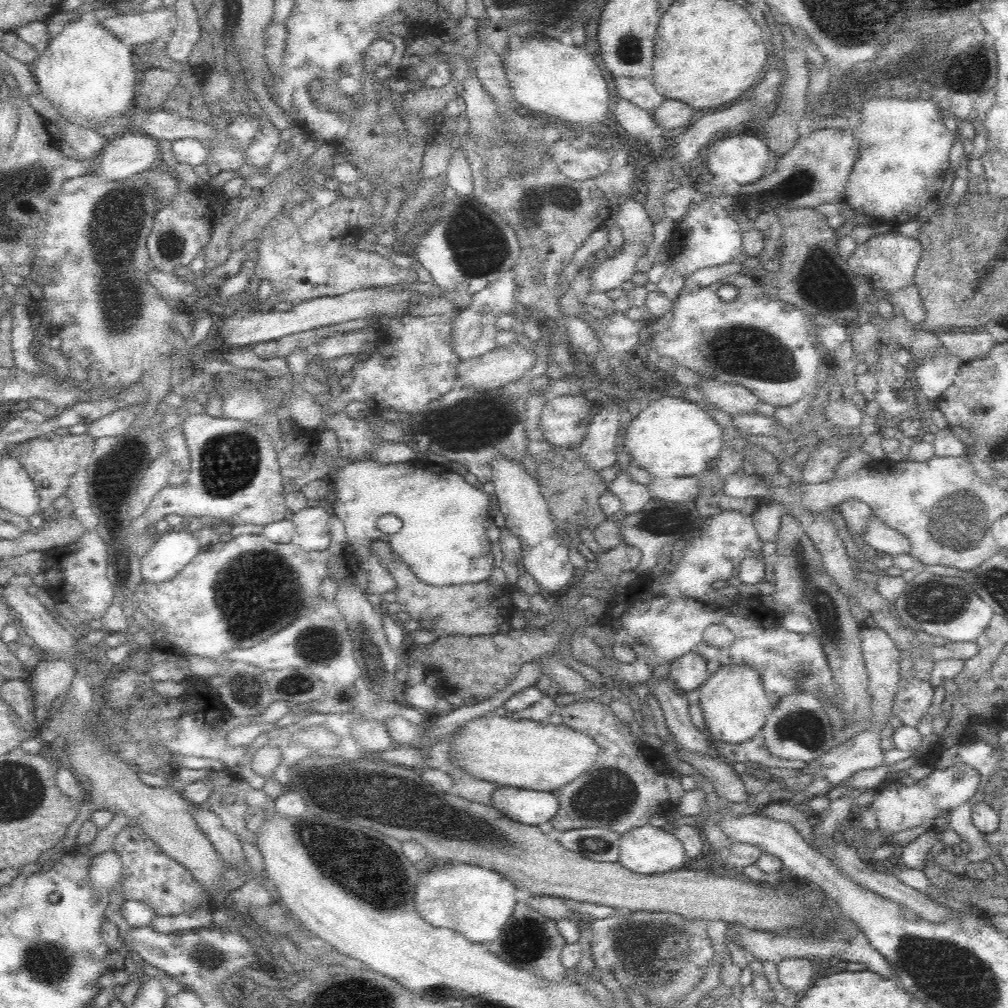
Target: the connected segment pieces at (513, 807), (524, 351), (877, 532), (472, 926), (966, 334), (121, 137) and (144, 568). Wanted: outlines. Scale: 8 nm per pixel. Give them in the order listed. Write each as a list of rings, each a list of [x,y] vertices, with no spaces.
[[[508,786],[497,788],[491,802],[502,815],[530,826],[548,822],[559,808],[558,799],[551,792]]]
[[[521,338],[510,347],[492,348],[478,358],[461,361],[457,382],[468,388],[503,388],[523,377],[537,361],[537,353]]]
[[[877,518],[871,520],[862,538],[875,551],[884,552],[892,558],[898,555],[908,556],[912,550],[912,545],[904,534],[893,530]]]
[[[446,864],[422,874],[414,902],[416,911],[436,928],[452,928],[470,942],[494,942],[521,897],[517,888],[494,870],[474,864]]]
[[[983,329],[940,330],[937,336],[944,350],[958,356],[964,363],[986,356],[997,343]]]
[[[124,130],[103,147],[96,174],[110,181],[149,173],[159,160],[158,141],[138,131]]]
[[[194,530],[188,532],[164,532],[158,535],[152,550],[141,558],[141,574],[144,582],[160,584],[175,578],[201,550]]]

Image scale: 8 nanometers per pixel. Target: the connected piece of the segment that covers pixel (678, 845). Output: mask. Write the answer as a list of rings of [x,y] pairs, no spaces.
[[[645,824],[640,828],[633,828],[621,835],[617,861],[624,868],[644,875],[670,872],[689,864],[683,842],[680,842],[672,831],[662,830],[661,827],[654,828],[650,824]]]

